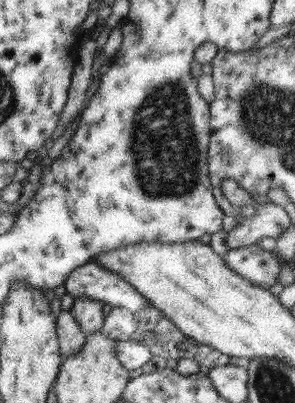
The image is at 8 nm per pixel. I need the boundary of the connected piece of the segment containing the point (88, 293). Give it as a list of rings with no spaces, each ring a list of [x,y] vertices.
[[[91,261],[72,269],[65,280],[65,289],[73,299],[81,298],[124,307],[133,313],[150,308],[150,301],[120,275]]]

